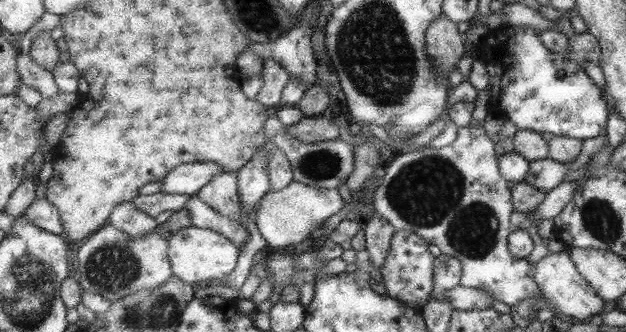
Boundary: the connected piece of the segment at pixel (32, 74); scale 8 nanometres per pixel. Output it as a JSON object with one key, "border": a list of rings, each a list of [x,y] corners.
{"border":[[[30,54],[19,55],[18,70],[22,77],[22,83],[34,87],[43,94],[45,99],[57,97],[60,87],[54,78],[54,73],[38,65]]]}

